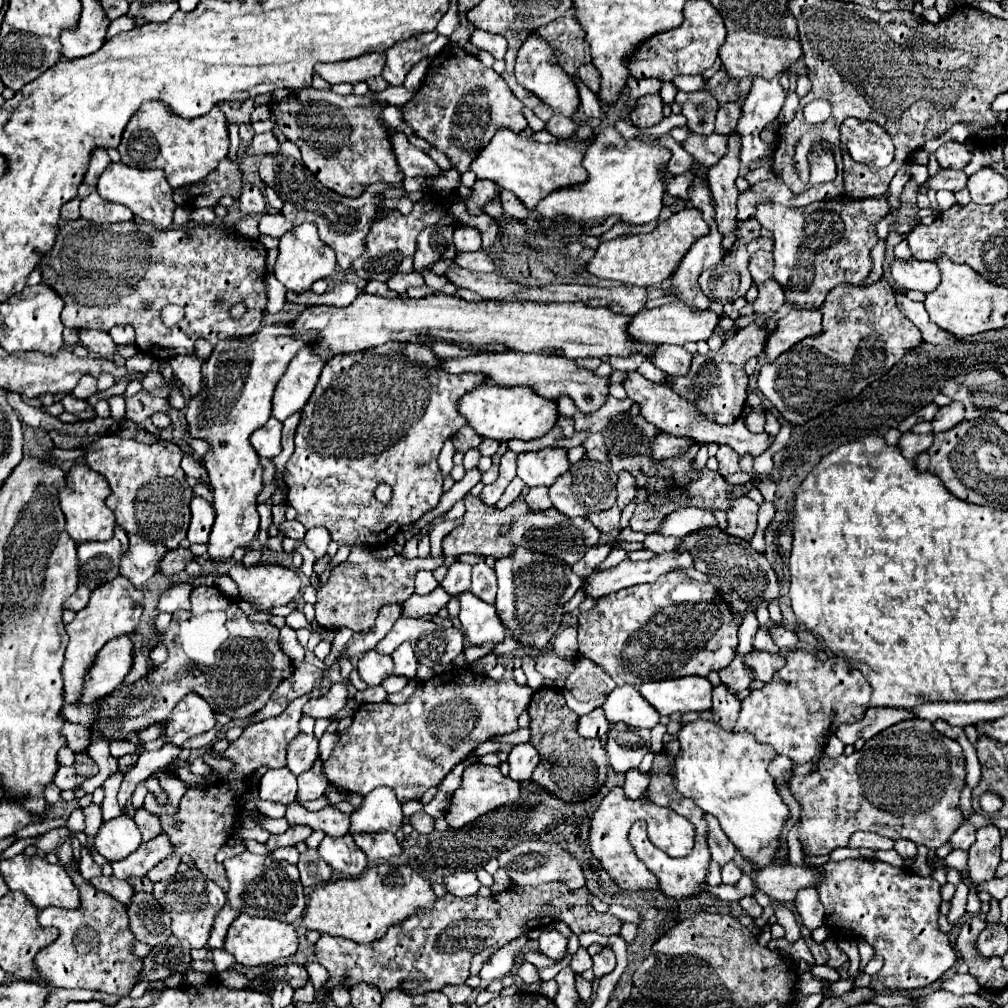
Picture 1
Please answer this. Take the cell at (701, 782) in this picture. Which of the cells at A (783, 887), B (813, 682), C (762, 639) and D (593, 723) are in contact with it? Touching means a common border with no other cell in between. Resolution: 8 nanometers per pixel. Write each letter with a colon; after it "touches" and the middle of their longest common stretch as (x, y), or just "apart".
A: touches (766, 866)
B: touches (757, 741)
C: apart
D: apart

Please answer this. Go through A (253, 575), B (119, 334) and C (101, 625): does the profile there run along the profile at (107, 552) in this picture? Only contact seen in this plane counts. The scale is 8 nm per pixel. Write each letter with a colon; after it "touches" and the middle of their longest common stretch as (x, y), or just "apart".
A: apart
B: apart
C: touches (105, 583)

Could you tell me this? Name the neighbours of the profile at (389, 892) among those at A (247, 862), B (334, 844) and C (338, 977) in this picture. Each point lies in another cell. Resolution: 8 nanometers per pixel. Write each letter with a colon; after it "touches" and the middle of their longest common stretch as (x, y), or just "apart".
A: touches (304, 908)
B: touches (354, 875)
C: touches (385, 932)

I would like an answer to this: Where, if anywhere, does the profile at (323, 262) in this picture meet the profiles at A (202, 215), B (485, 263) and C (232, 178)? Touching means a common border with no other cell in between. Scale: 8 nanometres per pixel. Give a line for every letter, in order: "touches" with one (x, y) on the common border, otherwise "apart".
A: apart
B: apart
C: apart

